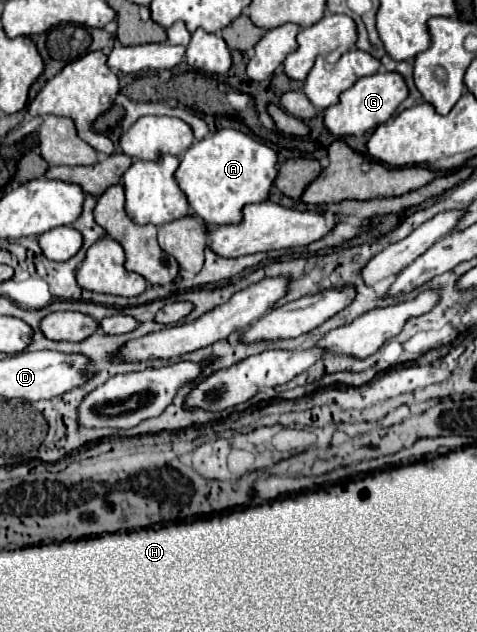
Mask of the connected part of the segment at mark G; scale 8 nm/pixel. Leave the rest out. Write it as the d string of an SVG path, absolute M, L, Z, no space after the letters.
M379 71L371 77L361 77L351 89L341 93L341 101L337 105L325 111L325 127L337 137L343 137L343 135L361 137L369 129L375 129L377 125L385 123L401 105L401 101L407 99L407 95L409 95L409 89L405 85L405 79L399 73Z

